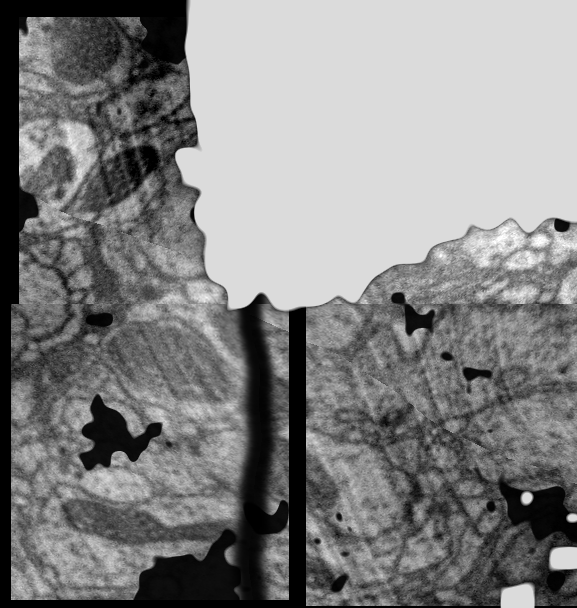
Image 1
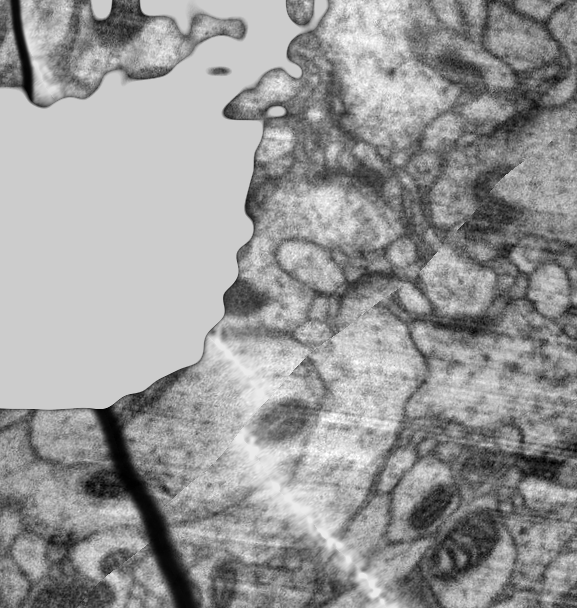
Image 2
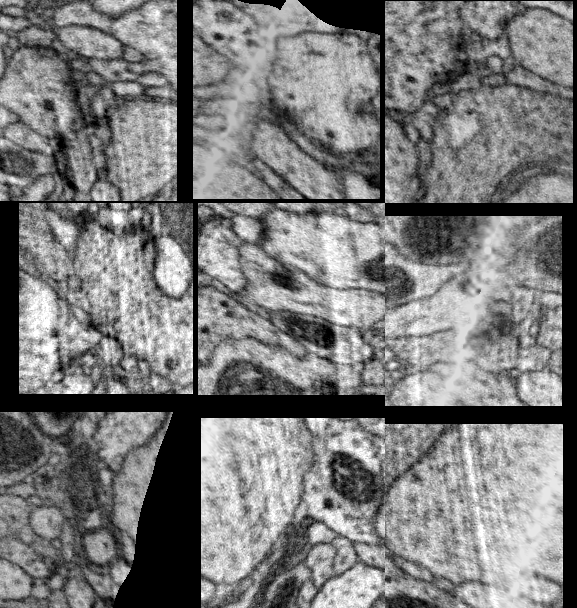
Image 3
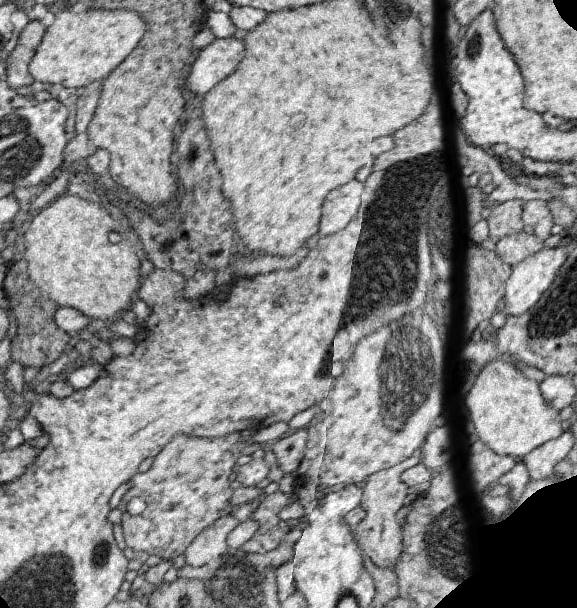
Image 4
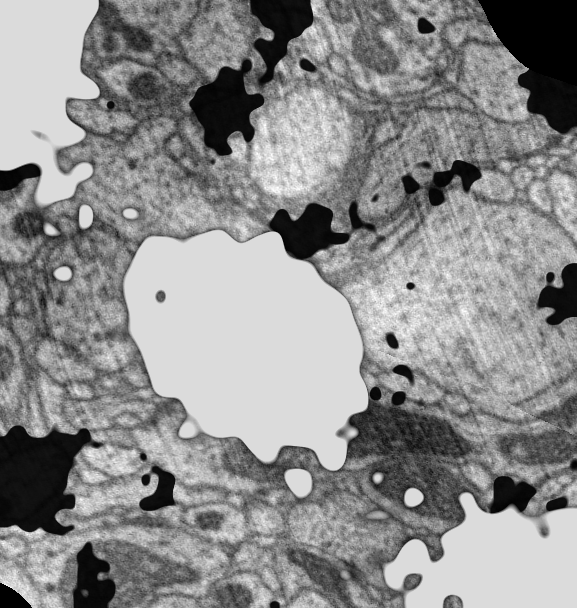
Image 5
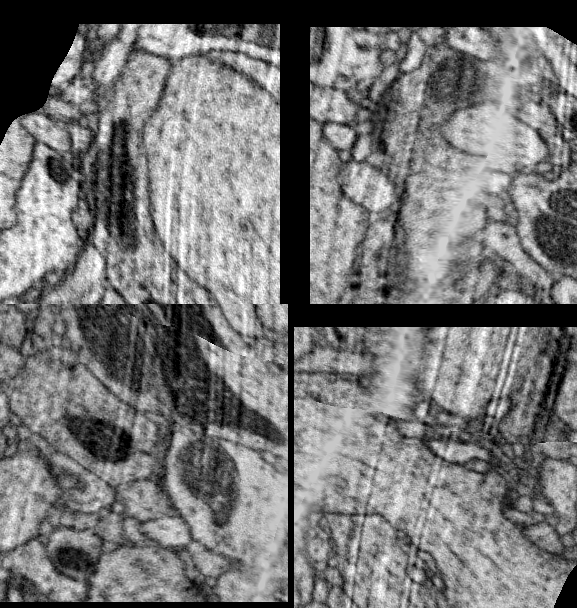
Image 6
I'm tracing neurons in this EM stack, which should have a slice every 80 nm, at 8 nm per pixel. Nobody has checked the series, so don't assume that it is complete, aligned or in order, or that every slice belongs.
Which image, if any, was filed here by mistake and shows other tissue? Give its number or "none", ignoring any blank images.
2

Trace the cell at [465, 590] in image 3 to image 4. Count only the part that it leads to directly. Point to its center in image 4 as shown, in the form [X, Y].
[342, 204]

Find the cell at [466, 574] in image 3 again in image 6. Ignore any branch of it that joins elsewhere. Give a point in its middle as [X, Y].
[228, 202]

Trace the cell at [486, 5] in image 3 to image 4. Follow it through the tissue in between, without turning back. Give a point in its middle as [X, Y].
[19, 76]

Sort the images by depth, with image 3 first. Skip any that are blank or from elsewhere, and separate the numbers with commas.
3, 1, 5, 4, 6

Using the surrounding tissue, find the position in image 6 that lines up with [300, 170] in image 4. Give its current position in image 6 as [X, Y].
[253, 291]

